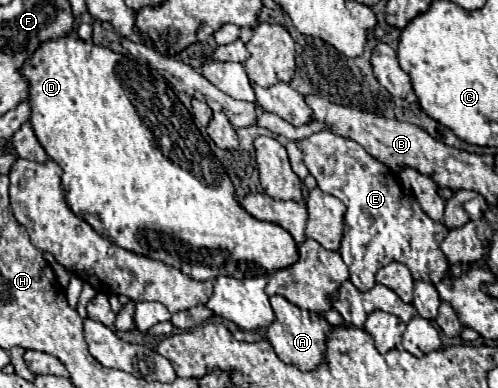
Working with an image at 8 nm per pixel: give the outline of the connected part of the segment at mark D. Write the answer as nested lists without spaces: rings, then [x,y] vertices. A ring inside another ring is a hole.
[[[64,36],[58,40],[44,42],[34,52],[34,56],[26,62],[26,66],[22,68],[22,74],[30,84],[30,90],[28,90],[30,98],[28,100],[32,106],[32,114],[30,114],[32,128],[36,132],[36,138],[44,146],[46,154],[62,168],[60,186],[62,186],[64,198],[66,198],[70,210],[78,218],[88,222],[100,236],[108,238],[110,242],[114,242],[116,246],[120,246],[124,250],[130,250],[134,254],[140,254],[140,256],[164,262],[166,266],[178,268],[180,272],[192,276],[194,280],[212,280],[220,274],[226,274],[232,278],[252,278],[252,276],[262,276],[262,268],[266,272],[274,272],[274,270],[286,268],[298,260],[298,246],[284,228],[280,228],[278,224],[272,224],[272,222],[256,220],[240,206],[240,202],[234,196],[234,184],[228,178],[224,166],[210,150],[206,138],[202,136],[202,132],[194,124],[192,114],[186,110],[186,106],[178,100],[178,96],[172,92],[172,88],[166,84],[166,80],[158,72],[150,70],[148,66],[140,64],[138,60],[130,60],[122,54],[116,54],[110,48],[96,46],[92,42],[84,42],[74,36]]]

